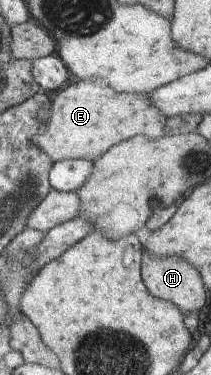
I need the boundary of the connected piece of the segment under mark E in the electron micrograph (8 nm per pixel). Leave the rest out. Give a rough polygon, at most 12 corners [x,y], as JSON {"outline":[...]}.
{"outline":[[80,81],[52,98],[34,137],[53,163],[95,162],[165,136],[149,95]]}

